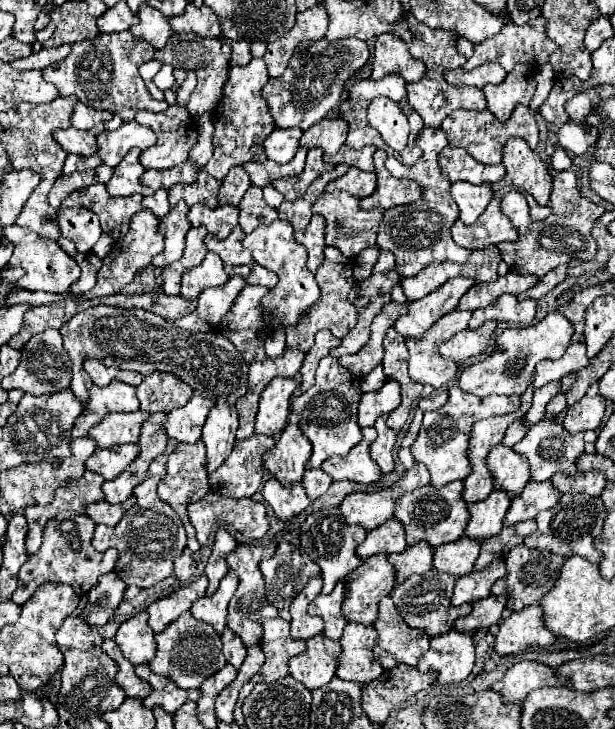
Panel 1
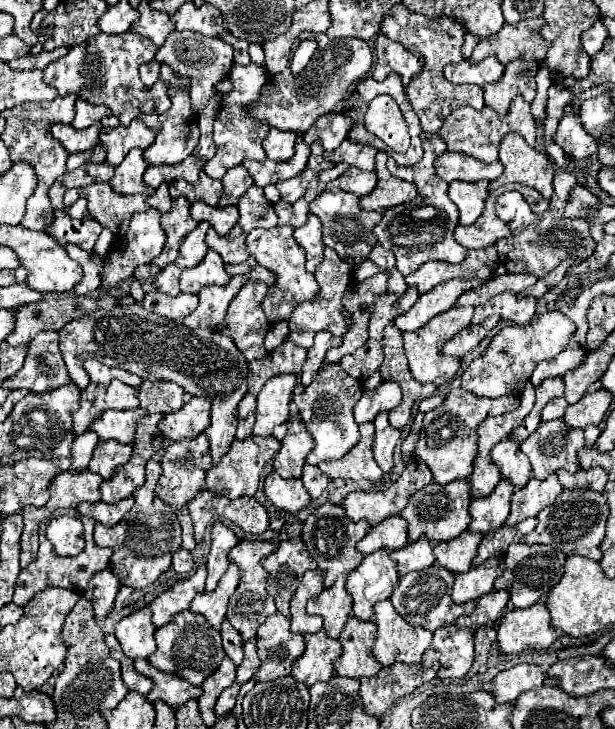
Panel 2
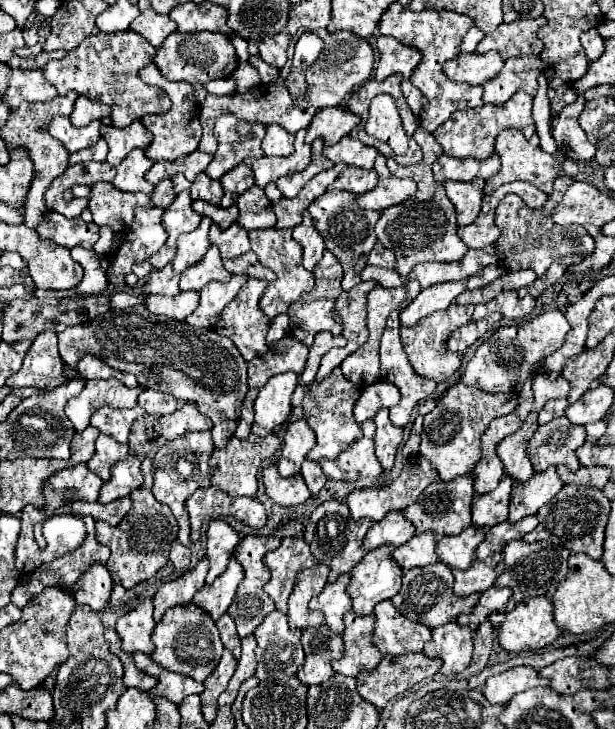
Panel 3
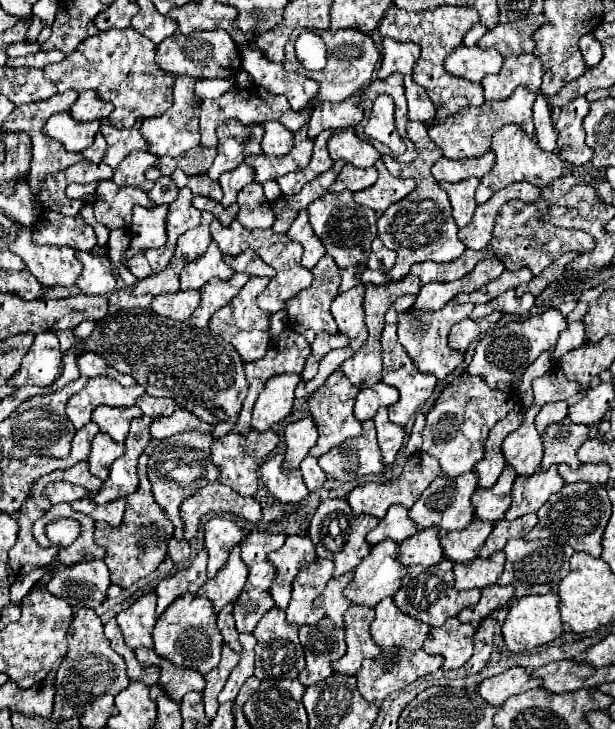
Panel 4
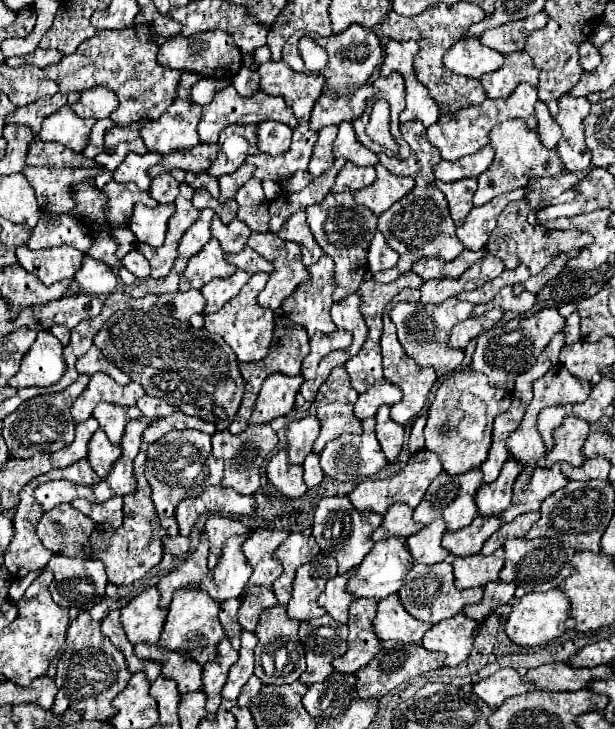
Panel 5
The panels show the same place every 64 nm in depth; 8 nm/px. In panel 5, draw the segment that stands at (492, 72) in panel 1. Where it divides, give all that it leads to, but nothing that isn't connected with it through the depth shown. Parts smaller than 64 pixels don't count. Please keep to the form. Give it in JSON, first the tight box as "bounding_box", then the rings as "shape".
{"bounding_box":[444,36,504,78],"shape":[[[464,36],[444,54],[444,66],[454,74],[468,78],[480,78],[482,74],[500,68],[502,62],[504,56],[480,44],[480,36]]]}

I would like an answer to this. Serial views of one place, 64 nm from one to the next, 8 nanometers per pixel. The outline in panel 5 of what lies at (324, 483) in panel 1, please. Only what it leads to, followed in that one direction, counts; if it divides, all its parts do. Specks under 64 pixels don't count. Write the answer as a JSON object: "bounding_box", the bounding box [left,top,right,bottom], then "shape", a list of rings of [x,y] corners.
{"bounding_box":[302,452,324,488],"shape":[[[312,452],[312,454],[308,454],[308,458],[302,464],[304,466],[304,482],[308,488],[314,488],[324,478],[324,472],[322,472],[318,460],[320,460],[320,456],[316,452]]]}

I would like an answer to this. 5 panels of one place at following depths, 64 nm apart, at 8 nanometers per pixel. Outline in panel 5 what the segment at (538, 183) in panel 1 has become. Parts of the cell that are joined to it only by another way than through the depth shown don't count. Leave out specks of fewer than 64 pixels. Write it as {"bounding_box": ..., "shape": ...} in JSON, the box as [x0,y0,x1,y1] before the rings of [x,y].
{"bounding_box":[474,118,562,206],"shape":[[[520,118],[496,124],[490,132],[490,144],[496,150],[496,156],[492,160],[492,166],[488,170],[484,170],[484,174],[478,176],[478,190],[474,194],[474,206],[480,206],[482,202],[488,202],[490,198],[494,198],[498,194],[526,186],[530,178],[558,176],[562,172],[556,150],[544,148],[544,144],[538,138],[538,132],[530,130],[526,126],[526,122]]]}

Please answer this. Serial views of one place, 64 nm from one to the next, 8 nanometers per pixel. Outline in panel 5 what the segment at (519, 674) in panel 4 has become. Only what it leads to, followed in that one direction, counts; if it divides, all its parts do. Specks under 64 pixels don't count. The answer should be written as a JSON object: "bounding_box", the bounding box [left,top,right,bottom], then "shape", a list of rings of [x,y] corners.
{"bounding_box":[472,668,532,710],"shape":[[[514,668],[498,670],[496,674],[480,680],[472,686],[472,692],[478,698],[482,698],[492,710],[498,708],[506,698],[516,696],[516,694],[524,694],[530,690],[532,690],[532,686],[522,682],[518,670],[514,670]]]}

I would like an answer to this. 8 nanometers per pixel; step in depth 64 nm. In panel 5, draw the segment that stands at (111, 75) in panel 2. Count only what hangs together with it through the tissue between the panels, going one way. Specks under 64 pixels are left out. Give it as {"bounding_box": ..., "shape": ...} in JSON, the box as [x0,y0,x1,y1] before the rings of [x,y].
{"bounding_box":[44,28,182,126],"shape":[[[134,28],[100,30],[90,40],[84,40],[74,54],[62,56],[58,64],[44,68],[46,78],[60,86],[60,92],[82,92],[94,86],[108,86],[118,96],[118,108],[112,120],[118,126],[128,126],[138,120],[156,120],[174,102],[174,92],[182,70],[160,66],[156,60],[156,46],[140,42]]]}

